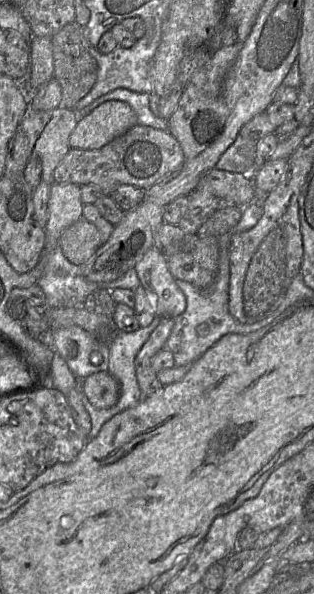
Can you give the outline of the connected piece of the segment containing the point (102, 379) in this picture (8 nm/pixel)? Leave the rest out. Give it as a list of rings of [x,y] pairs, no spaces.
[[[107,370],[93,373],[81,382],[84,398],[94,407],[104,409],[114,406],[120,396],[120,383]]]

